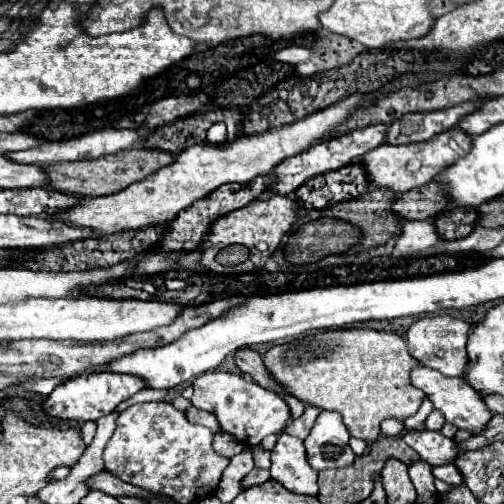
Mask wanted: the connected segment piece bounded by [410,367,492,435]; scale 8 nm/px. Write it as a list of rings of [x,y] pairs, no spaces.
[[[428,367],[414,369],[410,379],[412,379],[412,385],[422,389],[428,395],[428,399],[434,403],[434,407],[444,413],[448,423],[456,425],[458,429],[468,431],[470,435],[480,435],[488,427],[488,421],[492,419],[492,411],[486,407],[482,395],[478,391],[474,391],[474,387],[470,387],[470,383],[466,379],[462,379],[462,377],[442,377],[440,371],[434,371],[434,369],[428,369]]]

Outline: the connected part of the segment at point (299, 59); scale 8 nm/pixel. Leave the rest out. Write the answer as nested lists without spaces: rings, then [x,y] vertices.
[[[286,47],[282,51],[278,51],[274,57],[278,61],[284,61],[284,63],[304,63],[310,59],[310,51],[304,49],[304,47]]]

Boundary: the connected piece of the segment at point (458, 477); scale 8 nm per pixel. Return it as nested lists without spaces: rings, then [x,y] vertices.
[[[452,463],[442,465],[442,467],[434,467],[434,469],[432,469],[432,473],[434,473],[434,477],[436,477],[436,479],[442,479],[442,481],[444,481],[444,483],[448,483],[448,485],[462,485],[462,483],[464,483],[462,473],[460,473],[460,471],[458,471],[458,467],[456,467],[456,465],[452,465]]]

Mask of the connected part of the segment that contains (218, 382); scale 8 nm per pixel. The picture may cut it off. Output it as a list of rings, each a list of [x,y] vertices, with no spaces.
[[[212,371],[194,379],[192,387],[194,387],[194,397],[192,397],[194,407],[214,413],[218,417],[222,431],[234,435],[244,445],[260,445],[260,441],[266,435],[280,433],[290,421],[290,411],[286,401],[274,391],[262,389],[250,377]]]

